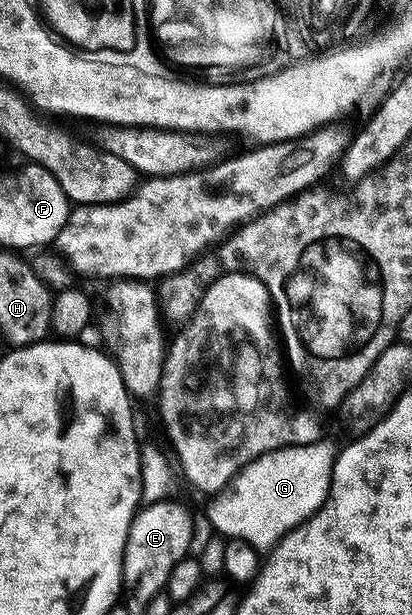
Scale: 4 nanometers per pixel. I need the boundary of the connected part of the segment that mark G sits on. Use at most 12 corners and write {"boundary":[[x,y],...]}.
{"boundary":[[336,447],[252,460],[250,540],[269,552],[328,497]]}

